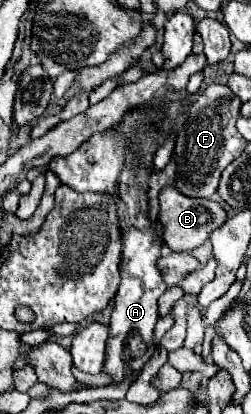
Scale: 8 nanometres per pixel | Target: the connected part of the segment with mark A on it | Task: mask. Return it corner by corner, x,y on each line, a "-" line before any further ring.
106,130
100,134
94,134
90,140
86,140
76,152
64,158
54,158
48,168
60,178
62,184
72,186
76,192
106,192
116,198
118,204
118,216
120,216
120,228
122,228
122,262
120,262
120,288
114,298
114,310
110,318
110,338
106,346
106,360
104,360
104,374
112,378
112,384
124,382
130,374
138,372
144,368
144,364
150,360
154,350
158,348
154,344
154,326
158,322
158,296
166,290
166,284
156,268
156,260
162,256
162,226
156,222
156,226
150,224
148,220
148,198
146,198
146,188
148,188
148,178
150,172
144,166
132,166
132,152
122,136
118,136
114,130

